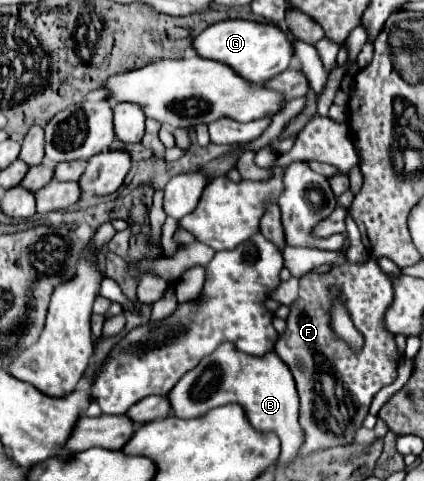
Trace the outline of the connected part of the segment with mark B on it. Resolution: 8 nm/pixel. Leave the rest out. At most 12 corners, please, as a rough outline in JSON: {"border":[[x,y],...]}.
{"border":[[220,344],[168,400],[178,418],[240,404],[276,432],[278,464],[304,440],[292,372]]}

